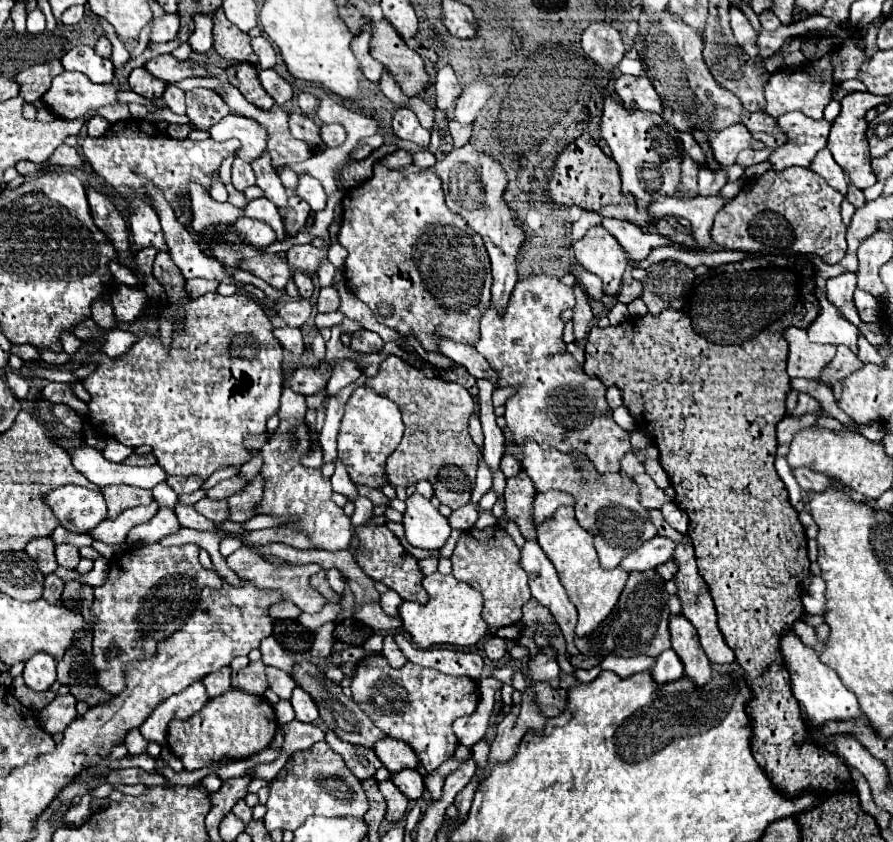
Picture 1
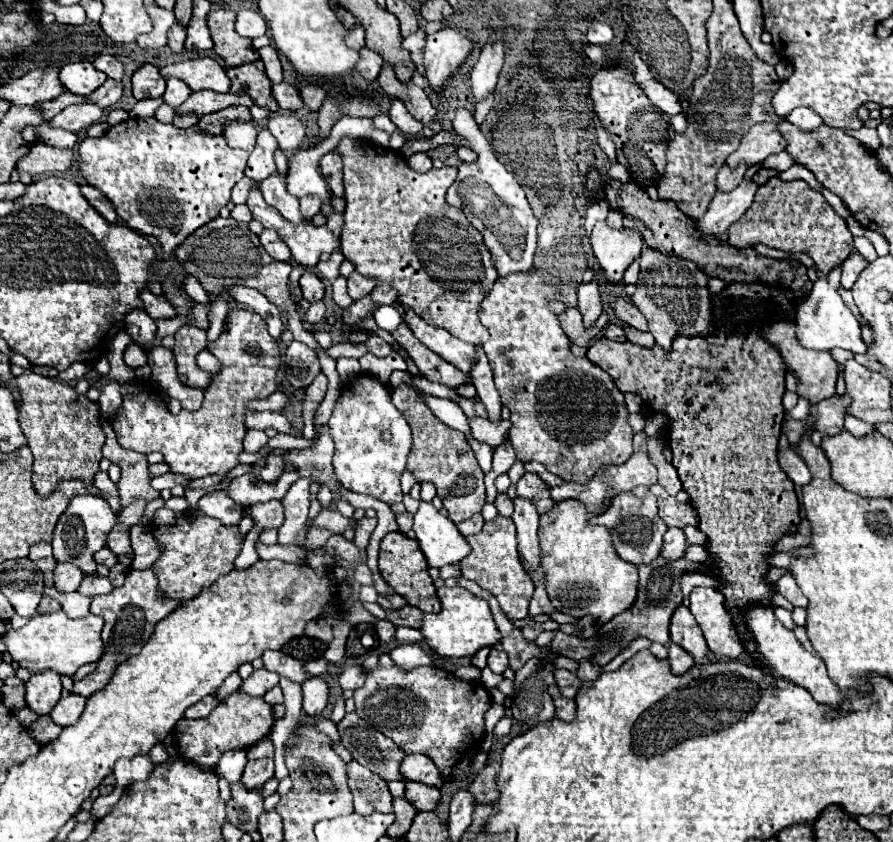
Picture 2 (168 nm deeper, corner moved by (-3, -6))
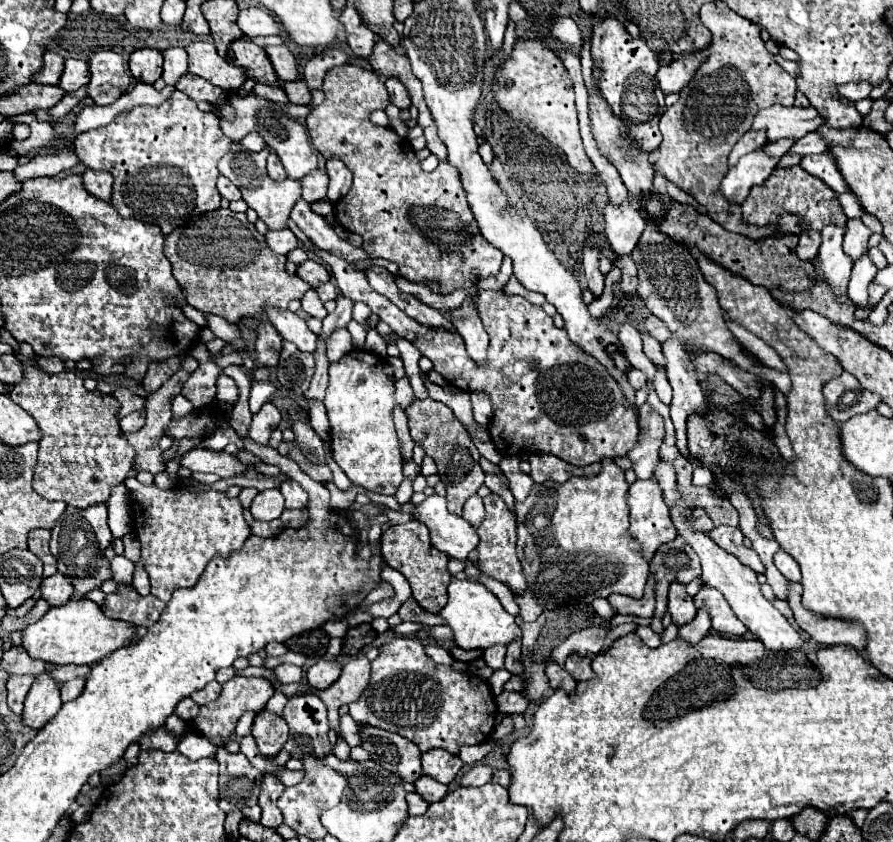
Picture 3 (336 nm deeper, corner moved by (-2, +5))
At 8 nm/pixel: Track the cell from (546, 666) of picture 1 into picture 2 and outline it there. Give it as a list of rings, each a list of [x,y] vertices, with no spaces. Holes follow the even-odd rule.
[[[556,670],[556,684],[560,686],[562,694],[566,698],[574,698],[578,694],[578,688],[582,684],[582,680],[578,678],[576,672],[570,672],[570,670]]]

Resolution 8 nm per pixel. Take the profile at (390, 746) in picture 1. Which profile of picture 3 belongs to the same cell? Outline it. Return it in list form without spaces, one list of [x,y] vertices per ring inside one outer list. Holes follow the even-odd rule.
[[[433,749],[421,753],[421,765],[425,775],[437,779],[443,785],[449,785],[463,767],[461,759],[457,755],[445,753],[445,749]]]

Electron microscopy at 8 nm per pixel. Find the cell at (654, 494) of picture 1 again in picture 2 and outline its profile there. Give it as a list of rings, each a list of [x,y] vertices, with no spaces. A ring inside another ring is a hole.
[[[660,484],[650,486],[652,494],[658,498],[658,508],[660,508],[660,518],[668,526],[698,526],[698,516],[696,510],[690,504],[678,502],[674,496],[670,496]]]

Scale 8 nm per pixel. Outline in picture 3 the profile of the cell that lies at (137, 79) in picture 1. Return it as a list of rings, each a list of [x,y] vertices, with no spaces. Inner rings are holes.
[[[139,49],[129,59],[131,75],[141,83],[155,83],[163,73],[163,55],[157,49]]]

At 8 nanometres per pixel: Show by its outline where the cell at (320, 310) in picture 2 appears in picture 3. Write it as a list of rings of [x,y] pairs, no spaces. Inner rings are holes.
[[[329,281],[329,283],[317,287],[317,295],[319,295],[319,299],[321,299],[323,303],[327,303],[327,301],[331,301],[331,299],[337,297],[337,287]]]

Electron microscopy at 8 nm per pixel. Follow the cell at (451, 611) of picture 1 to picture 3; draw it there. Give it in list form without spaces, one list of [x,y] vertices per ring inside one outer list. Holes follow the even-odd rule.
[[[451,577],[447,593],[449,593],[449,601],[439,611],[439,615],[451,627],[453,641],[457,647],[461,647],[461,649],[487,649],[495,643],[507,645],[515,637],[521,637],[521,629],[515,625],[515,617],[509,615],[501,607],[499,599],[485,585],[471,583],[469,579],[459,581],[459,579]]]

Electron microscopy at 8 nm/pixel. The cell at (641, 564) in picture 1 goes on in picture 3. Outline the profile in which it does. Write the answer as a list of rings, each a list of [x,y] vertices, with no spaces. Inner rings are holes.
[[[695,509],[691,515],[689,515],[689,525],[693,525],[693,529],[701,529],[701,531],[709,531],[713,529],[713,521],[707,517],[707,513],[703,509]]]

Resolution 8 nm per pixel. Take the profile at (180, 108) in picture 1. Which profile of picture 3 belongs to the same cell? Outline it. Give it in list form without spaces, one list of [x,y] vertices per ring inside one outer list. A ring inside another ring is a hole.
[[[169,47],[163,51],[163,59],[163,81],[175,85],[187,73],[187,53],[183,47]]]

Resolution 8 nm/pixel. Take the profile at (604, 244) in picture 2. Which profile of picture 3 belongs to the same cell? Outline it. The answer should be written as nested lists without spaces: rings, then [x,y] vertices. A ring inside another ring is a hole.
[[[607,203],[603,209],[603,221],[605,221],[605,237],[611,245],[611,251],[617,257],[631,255],[643,229],[645,219],[641,215],[641,209],[637,203],[621,203],[619,207]]]

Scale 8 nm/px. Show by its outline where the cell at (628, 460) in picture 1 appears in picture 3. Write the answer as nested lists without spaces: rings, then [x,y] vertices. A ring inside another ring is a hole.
[[[643,405],[639,409],[639,421],[643,429],[639,431],[637,445],[627,453],[627,459],[637,479],[651,479],[659,461],[659,445],[663,443],[663,419],[649,405]]]

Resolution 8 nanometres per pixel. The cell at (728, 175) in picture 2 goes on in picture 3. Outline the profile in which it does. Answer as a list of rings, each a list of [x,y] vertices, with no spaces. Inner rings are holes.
[[[749,131],[749,133],[745,133],[745,135],[735,143],[733,151],[729,153],[729,167],[733,167],[743,155],[761,149],[765,143],[767,143],[765,131]]]

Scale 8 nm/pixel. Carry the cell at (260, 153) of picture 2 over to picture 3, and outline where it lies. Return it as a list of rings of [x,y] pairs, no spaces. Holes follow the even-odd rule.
[[[269,153],[269,157],[267,157],[267,173],[273,181],[283,181],[287,177],[287,173],[281,165],[281,159],[275,153]]]

